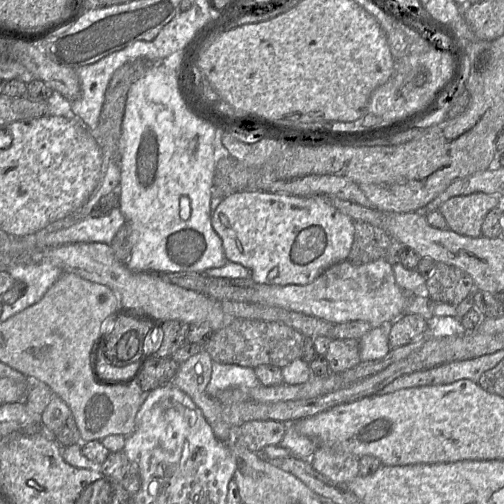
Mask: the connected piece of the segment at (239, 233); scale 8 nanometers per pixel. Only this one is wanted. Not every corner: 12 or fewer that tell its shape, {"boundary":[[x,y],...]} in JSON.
{"boundary":[[259,190],[211,215],[230,262],[306,285],[347,260],[353,220],[325,197]]}

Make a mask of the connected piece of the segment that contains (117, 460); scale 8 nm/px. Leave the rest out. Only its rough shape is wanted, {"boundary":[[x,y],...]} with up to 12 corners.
{"boundary":[[124,451],[110,452],[101,472],[133,496],[139,470]]}

